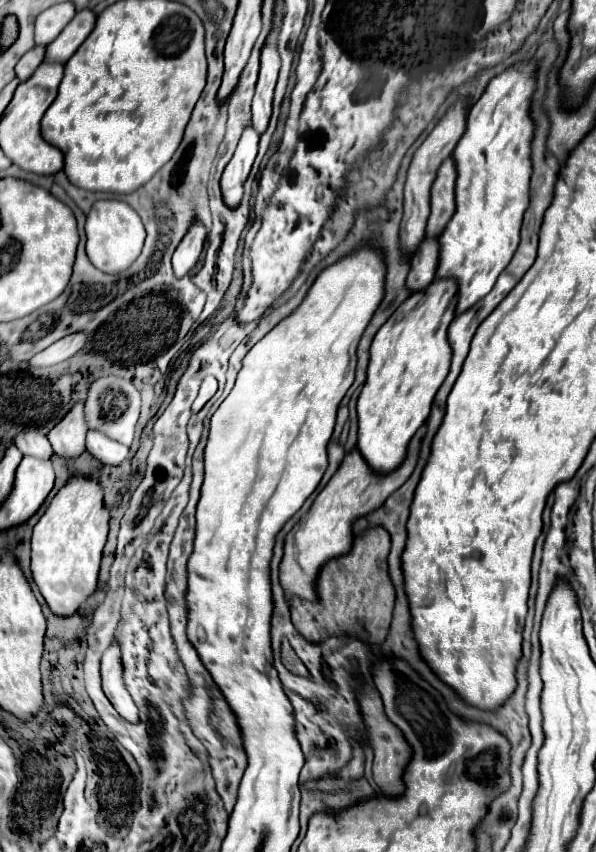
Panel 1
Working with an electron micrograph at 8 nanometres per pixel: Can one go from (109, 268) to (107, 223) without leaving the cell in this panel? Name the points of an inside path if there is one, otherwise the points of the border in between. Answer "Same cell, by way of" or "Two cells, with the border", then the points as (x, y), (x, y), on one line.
Same cell, by way of (112, 246)

